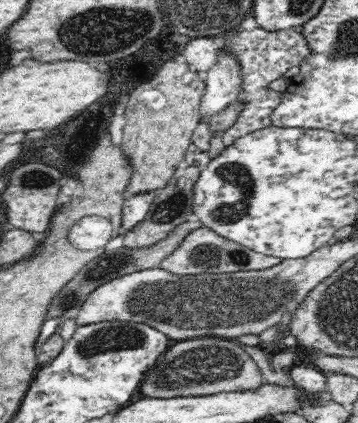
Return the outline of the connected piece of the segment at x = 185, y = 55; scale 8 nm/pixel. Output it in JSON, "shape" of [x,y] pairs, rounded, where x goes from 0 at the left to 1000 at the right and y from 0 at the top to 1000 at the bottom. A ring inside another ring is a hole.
{"shape":[[[556,87],[534,90],[514,118],[503,128],[503,139],[528,154],[528,161],[545,168],[584,168],[609,132],[609,95],[592,90]]]}

